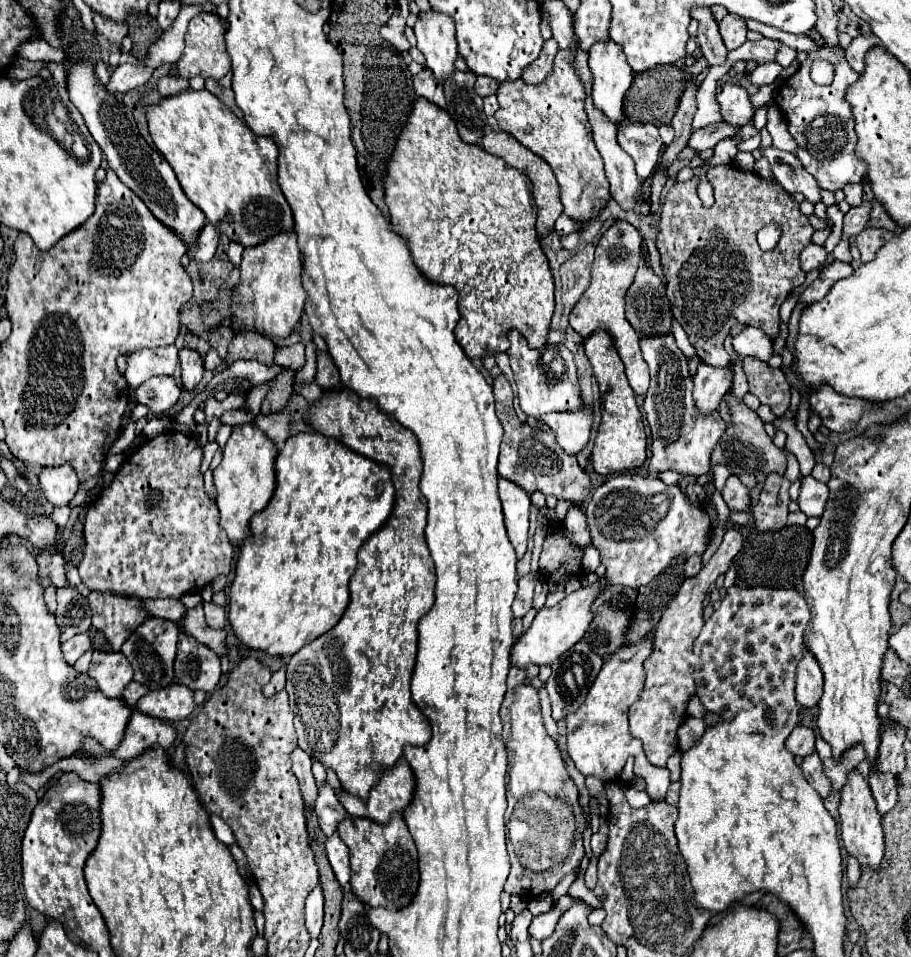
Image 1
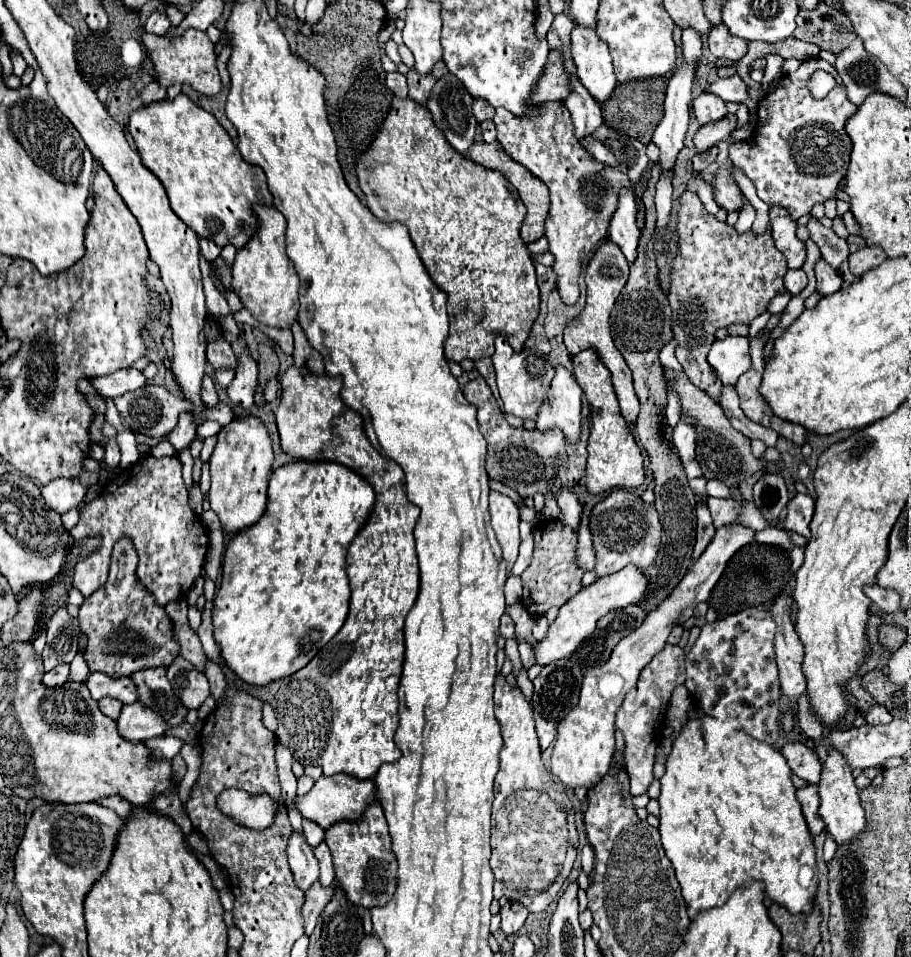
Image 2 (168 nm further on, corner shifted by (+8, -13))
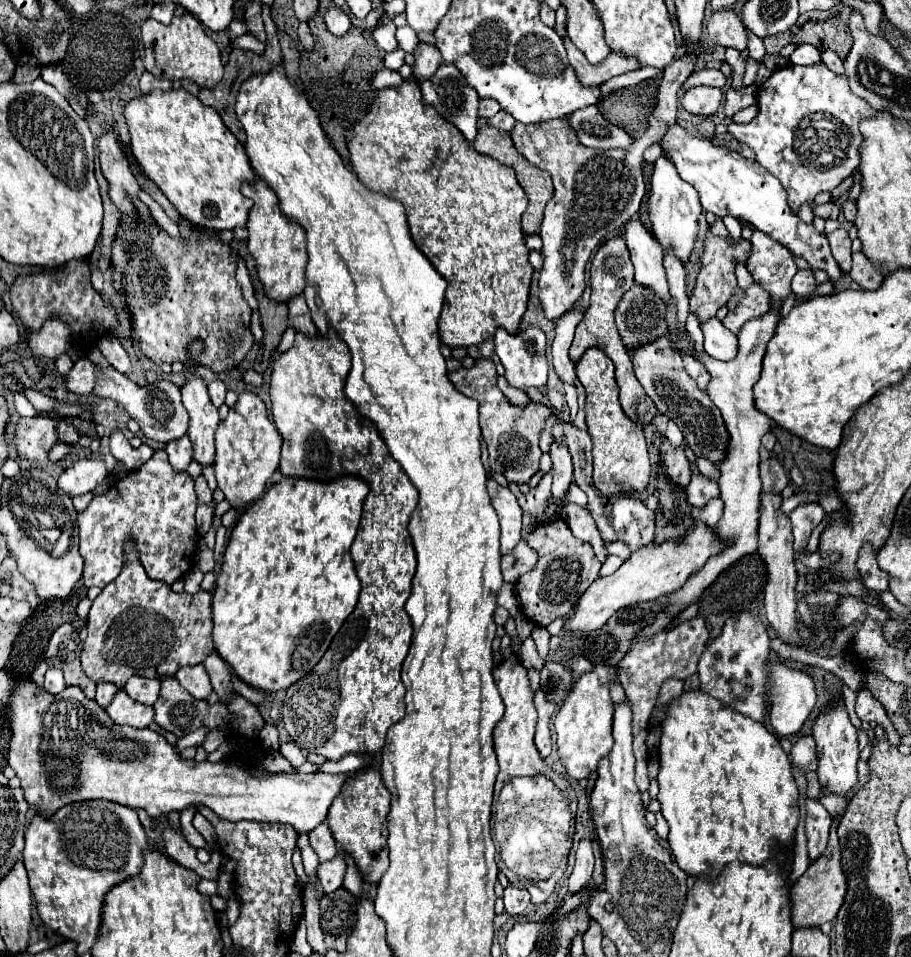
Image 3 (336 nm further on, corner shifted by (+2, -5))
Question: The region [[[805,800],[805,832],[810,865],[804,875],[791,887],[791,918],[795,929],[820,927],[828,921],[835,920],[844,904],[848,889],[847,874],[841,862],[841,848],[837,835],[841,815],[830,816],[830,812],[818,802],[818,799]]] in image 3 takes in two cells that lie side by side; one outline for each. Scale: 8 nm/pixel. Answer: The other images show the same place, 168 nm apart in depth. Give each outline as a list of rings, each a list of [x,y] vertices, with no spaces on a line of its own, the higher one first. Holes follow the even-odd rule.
[[[818,799],[805,800],[807,853],[809,862],[813,863],[822,856],[827,846],[833,816],[830,816],[830,812],[818,802]]]
[[[841,815],[833,816],[824,853],[815,862],[809,863],[808,870],[791,887],[791,918],[795,929],[820,927],[828,921],[832,922],[844,904],[848,879],[841,862],[841,848],[837,835],[839,824],[841,824]]]

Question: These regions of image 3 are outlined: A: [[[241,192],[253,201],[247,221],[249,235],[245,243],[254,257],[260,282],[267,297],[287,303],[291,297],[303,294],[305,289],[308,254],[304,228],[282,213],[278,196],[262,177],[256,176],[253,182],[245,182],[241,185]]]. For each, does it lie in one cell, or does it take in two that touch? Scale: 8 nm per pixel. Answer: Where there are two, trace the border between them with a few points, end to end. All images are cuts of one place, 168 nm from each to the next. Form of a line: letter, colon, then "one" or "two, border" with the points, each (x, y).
A: one

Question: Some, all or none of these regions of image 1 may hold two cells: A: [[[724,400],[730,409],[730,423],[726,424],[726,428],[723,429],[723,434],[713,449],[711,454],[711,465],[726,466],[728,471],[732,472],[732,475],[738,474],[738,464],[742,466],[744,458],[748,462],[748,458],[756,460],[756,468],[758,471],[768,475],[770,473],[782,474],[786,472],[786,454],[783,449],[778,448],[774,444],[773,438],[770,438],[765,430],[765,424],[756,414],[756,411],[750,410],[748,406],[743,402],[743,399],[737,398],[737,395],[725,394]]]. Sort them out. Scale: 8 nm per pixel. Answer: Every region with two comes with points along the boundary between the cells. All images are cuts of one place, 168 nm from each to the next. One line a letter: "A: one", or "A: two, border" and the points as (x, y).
A: one

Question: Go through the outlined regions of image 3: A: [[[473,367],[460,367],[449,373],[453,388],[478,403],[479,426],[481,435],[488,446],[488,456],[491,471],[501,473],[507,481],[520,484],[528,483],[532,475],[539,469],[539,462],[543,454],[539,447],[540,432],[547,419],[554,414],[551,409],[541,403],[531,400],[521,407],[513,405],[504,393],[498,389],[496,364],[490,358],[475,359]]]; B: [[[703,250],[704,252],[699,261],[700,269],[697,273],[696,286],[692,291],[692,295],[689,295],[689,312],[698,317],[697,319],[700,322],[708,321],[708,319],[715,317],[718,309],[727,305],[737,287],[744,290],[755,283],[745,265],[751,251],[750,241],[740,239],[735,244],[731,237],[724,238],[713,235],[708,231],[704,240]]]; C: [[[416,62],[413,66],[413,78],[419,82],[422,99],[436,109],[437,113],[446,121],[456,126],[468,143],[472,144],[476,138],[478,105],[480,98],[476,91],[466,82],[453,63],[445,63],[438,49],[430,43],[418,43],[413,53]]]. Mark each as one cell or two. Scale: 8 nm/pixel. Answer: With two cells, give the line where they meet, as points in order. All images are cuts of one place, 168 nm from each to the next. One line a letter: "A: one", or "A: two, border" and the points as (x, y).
A: one
B: two, border (744, 263), (740, 262), (735, 266), (733, 273), (737, 286)
C: two, border (442, 61), (430, 76), (422, 78), (419, 82)

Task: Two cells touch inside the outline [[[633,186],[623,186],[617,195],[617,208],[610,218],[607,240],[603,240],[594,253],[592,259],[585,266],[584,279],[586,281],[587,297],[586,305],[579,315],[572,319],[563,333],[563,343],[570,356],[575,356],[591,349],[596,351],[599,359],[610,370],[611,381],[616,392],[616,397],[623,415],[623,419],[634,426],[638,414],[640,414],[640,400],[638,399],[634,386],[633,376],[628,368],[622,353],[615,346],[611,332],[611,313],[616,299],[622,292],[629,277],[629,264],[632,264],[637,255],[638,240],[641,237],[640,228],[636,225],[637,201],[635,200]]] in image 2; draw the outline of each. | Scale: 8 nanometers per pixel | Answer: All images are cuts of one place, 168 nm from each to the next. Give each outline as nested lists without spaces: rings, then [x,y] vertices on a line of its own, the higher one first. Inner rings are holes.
[[[623,186],[617,195],[617,208],[610,218],[607,238],[619,245],[627,262],[632,264],[637,255],[640,228],[636,225],[637,201],[633,186]]]
[[[609,239],[603,240],[595,250],[596,253],[585,266],[586,275],[584,279],[586,287],[588,287],[586,305],[584,305],[579,315],[566,325],[563,331],[563,343],[570,356],[578,355],[580,351],[585,349],[596,351],[599,359],[610,370],[611,381],[623,419],[629,425],[634,426],[636,418],[640,414],[640,400],[634,390],[630,368],[628,368],[622,353],[614,344],[610,325],[612,308],[614,308],[616,299],[618,299],[629,277],[629,263],[626,256],[622,254],[622,249],[620,249],[619,245]]]

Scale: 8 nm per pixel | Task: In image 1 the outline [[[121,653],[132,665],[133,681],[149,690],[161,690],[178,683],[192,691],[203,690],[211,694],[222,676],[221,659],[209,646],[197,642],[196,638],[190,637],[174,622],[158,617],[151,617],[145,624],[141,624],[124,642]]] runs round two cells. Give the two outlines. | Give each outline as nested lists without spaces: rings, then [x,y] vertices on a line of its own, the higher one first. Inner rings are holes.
[[[151,617],[130,635],[130,638],[122,645],[121,653],[132,665],[133,681],[146,686],[149,690],[161,690],[175,684],[174,662],[180,631],[182,629],[174,625],[174,622]]]
[[[180,631],[174,662],[175,683],[182,684],[192,691],[213,693],[222,676],[220,660],[209,646]]]

